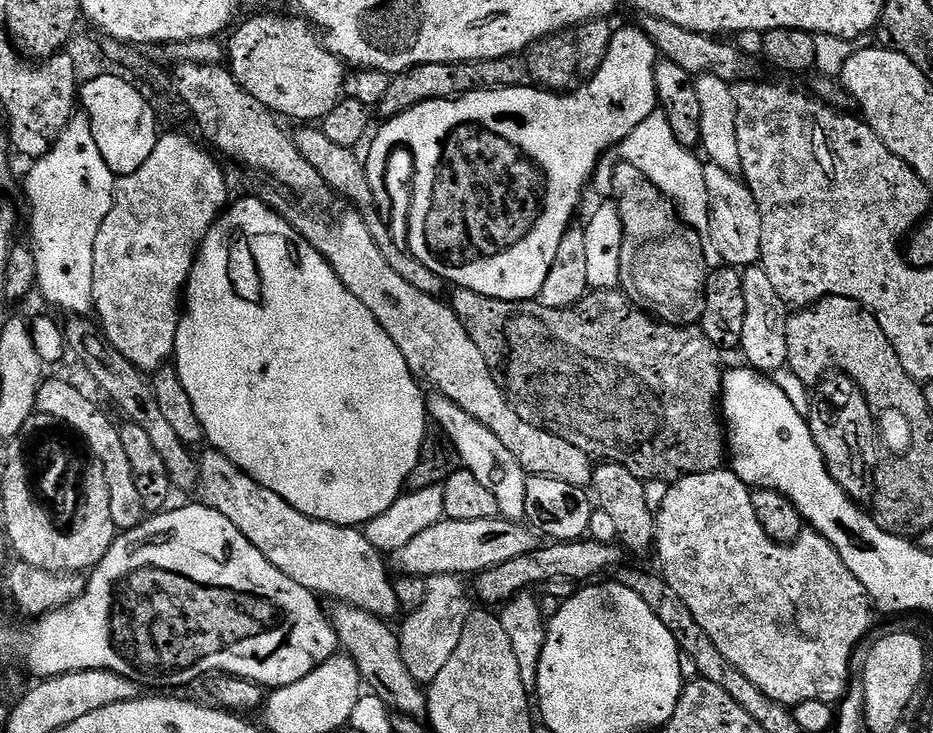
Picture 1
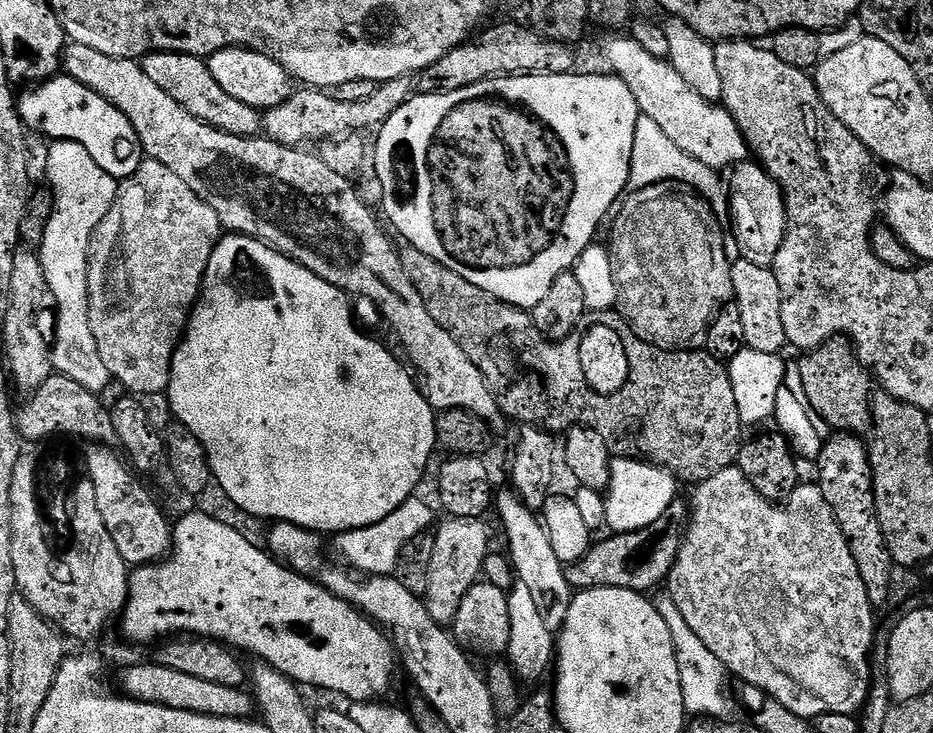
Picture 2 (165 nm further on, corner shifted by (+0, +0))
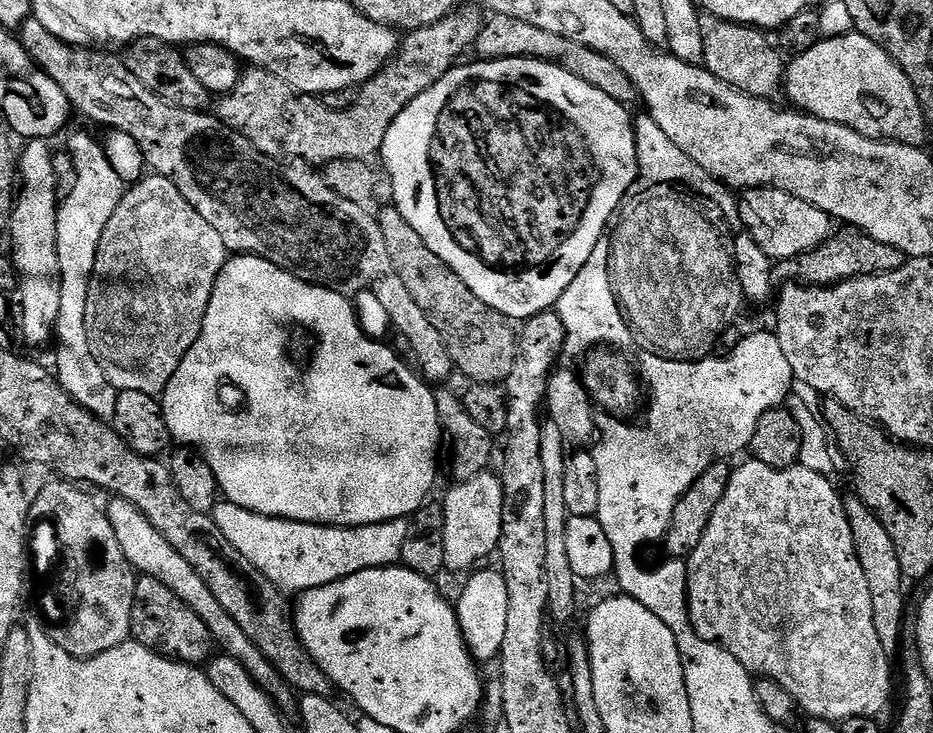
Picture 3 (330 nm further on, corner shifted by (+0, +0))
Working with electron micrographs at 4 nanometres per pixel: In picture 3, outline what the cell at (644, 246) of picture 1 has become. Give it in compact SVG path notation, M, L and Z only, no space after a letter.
M658 188L652 192L645 192L643 189L633 191L625 196L620 204L620 211L614 217L614 223L610 228L610 235L607 237L610 242L610 254L608 255L608 273L610 274L610 286L620 303L620 311L624 313L624 321L628 323L628 329L632 332L632 339L638 345L644 347L643 351L649 356L661 356L667 360L703 360L709 355L708 352L716 344L716 339L724 332L727 324L732 324L740 316L740 307L745 307L746 301L742 294L742 288L736 290L732 284L730 264L726 260L724 250L720 248L714 232L710 226L684 202L684 196L676 192L674 188Z

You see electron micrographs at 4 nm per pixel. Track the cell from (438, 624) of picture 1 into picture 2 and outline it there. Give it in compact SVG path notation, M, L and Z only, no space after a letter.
M445 519L440 529L435 529L434 558L430 558L430 574L426 594L422 597L430 618L445 626L452 626L458 608L466 597L467 591L475 586L484 572L484 560L490 553L488 547L488 528L483 519L458 520Z

